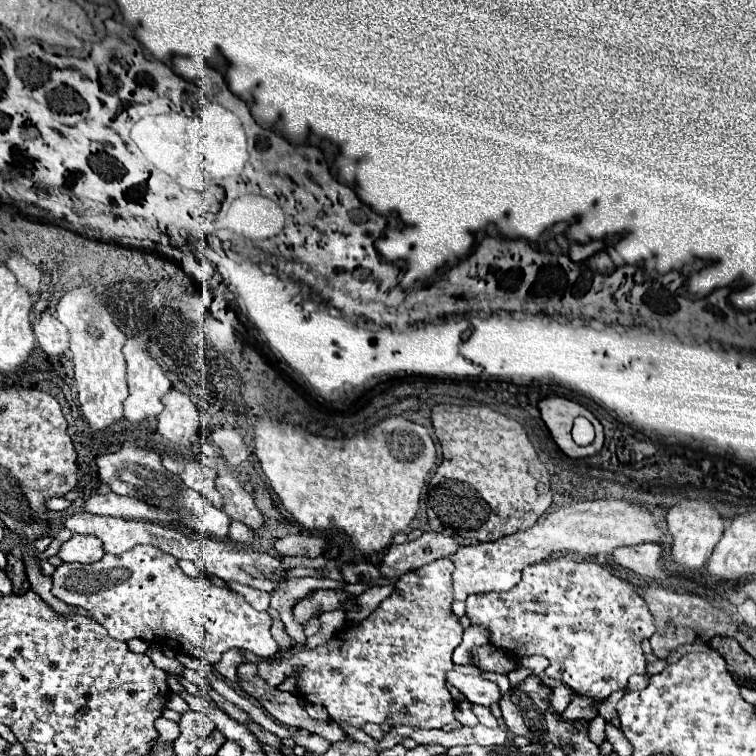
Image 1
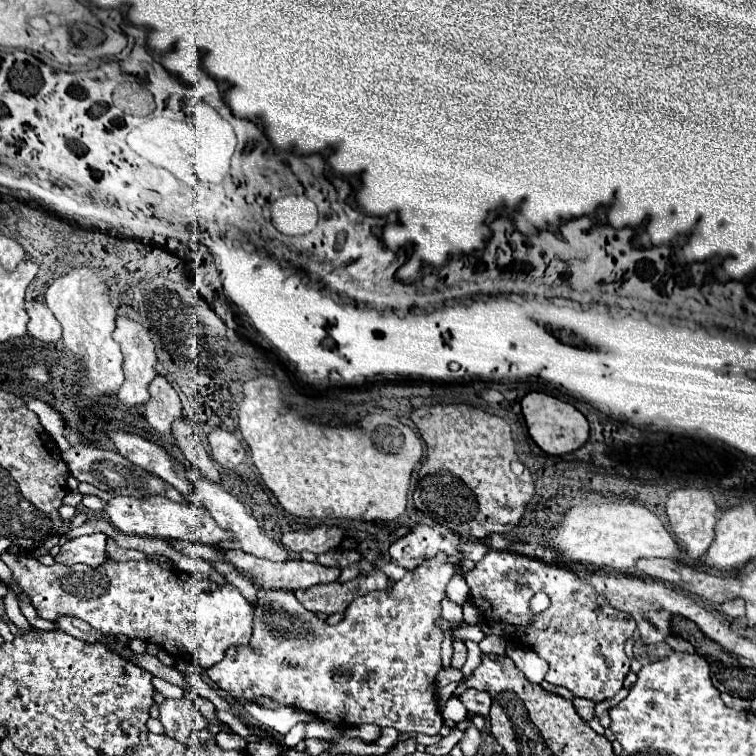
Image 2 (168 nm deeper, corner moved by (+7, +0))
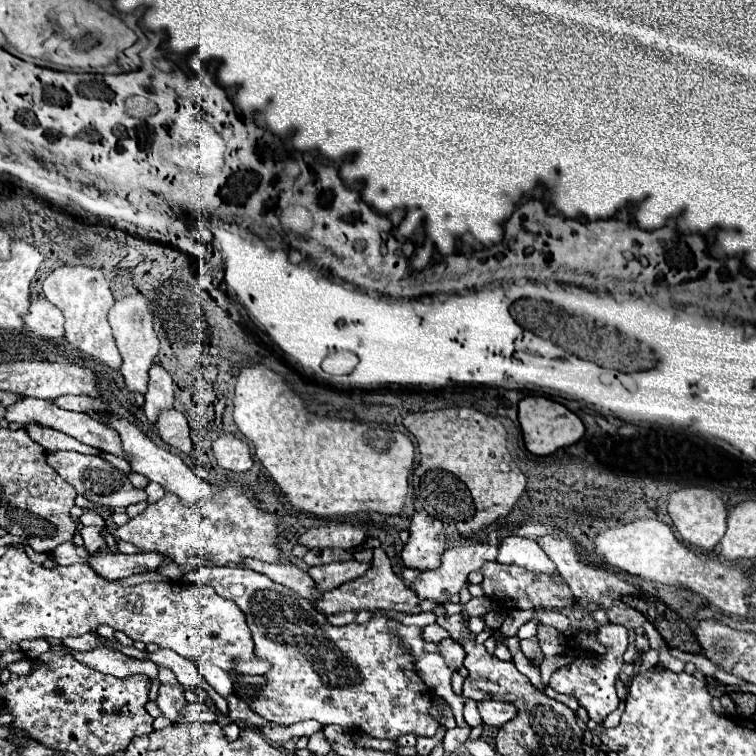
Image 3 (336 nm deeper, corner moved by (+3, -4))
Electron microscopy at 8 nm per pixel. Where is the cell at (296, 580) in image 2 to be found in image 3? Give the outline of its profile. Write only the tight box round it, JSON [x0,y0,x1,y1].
[309,560,369,592]

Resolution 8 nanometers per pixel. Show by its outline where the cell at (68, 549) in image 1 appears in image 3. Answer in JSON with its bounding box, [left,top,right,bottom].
[87,552,165,580]

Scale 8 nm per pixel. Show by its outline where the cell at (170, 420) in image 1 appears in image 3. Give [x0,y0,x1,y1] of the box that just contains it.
[143,364,175,422]

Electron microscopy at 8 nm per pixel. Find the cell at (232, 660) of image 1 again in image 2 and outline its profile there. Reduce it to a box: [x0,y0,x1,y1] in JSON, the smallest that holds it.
[207,542,489,734]

